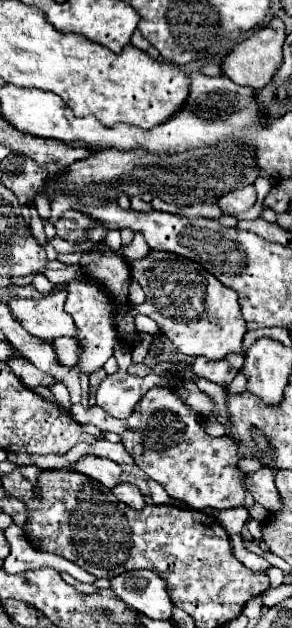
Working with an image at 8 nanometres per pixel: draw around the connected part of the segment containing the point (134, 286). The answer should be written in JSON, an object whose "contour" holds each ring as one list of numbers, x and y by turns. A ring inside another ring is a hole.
{"contour":[[132,279,132,281,130,281,128,299,130,299,130,303,132,303,132,305,140,305,140,303,144,303,144,293,142,293,142,287,138,285,138,281,136,281,136,279]]}

